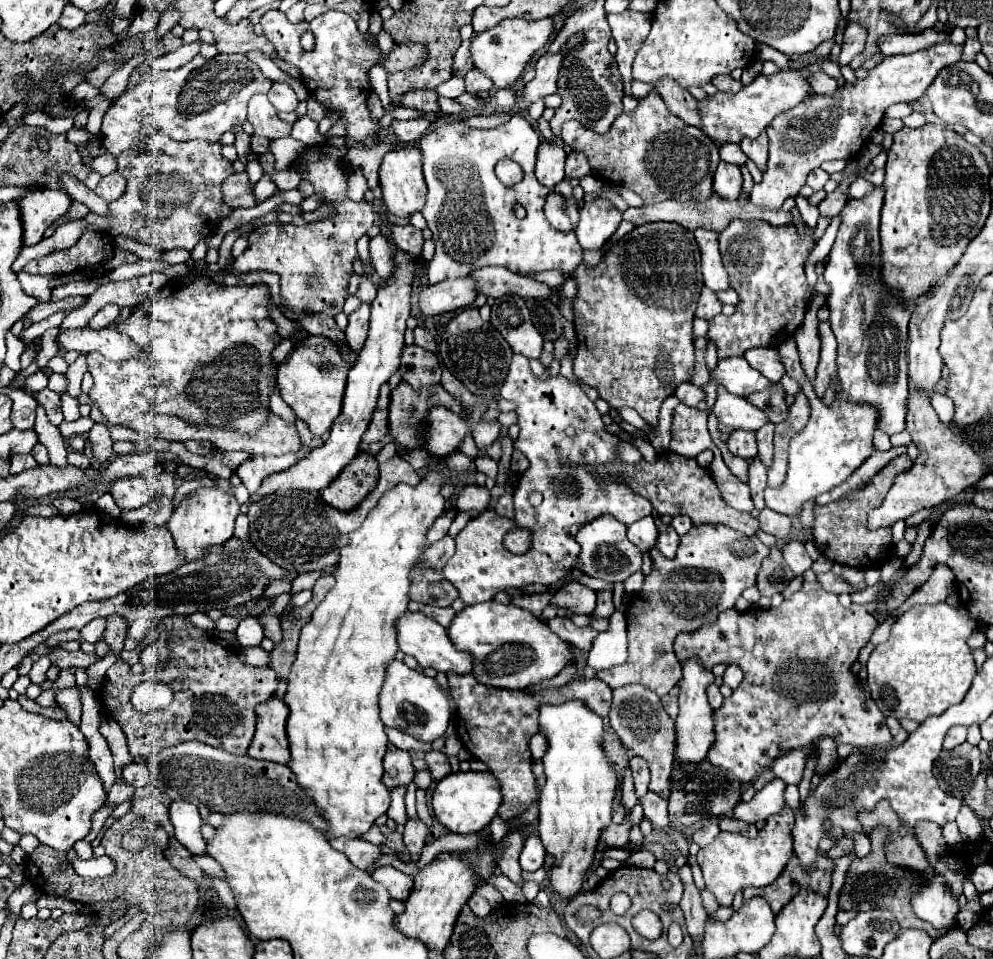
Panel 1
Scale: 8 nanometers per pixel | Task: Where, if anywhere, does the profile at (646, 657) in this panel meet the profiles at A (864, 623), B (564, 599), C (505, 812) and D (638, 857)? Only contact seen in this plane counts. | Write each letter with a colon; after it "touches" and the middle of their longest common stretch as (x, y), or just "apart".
A: touches (694, 631)
B: apart
C: touches (604, 682)
D: apart

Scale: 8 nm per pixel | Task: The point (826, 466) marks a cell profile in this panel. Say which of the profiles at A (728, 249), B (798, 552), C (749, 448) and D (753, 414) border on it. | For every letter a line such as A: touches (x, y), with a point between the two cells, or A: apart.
A: touches (784, 342)
B: apart
C: apart
D: apart

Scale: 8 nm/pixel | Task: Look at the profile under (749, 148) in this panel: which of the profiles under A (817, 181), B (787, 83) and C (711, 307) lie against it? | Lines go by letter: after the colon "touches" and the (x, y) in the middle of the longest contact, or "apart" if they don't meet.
A: apart
B: touches (753, 137)
C: apart

